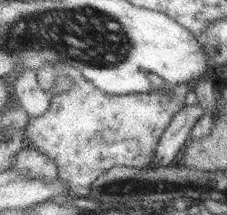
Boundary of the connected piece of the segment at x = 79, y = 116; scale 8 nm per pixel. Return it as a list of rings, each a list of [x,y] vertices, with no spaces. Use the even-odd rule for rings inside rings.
[[[46,63],[37,72],[42,89],[52,92],[55,82],[60,75],[68,75],[74,79],[72,89],[54,95],[52,106],[44,116],[31,118],[25,128],[25,135],[29,147],[42,151],[48,155],[60,169],[59,176],[67,184],[70,192],[75,197],[89,196],[91,184],[98,180],[102,174],[106,174],[114,166],[130,166],[130,168],[152,168],[156,148],[160,144],[162,136],[173,122],[175,114],[186,107],[186,94],[180,96],[167,90],[166,93],[154,91],[152,93],[134,94],[108,94],[100,90],[86,75],[70,63]]]

